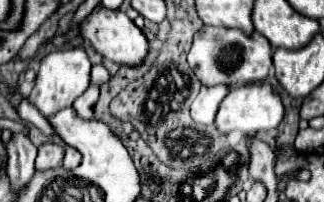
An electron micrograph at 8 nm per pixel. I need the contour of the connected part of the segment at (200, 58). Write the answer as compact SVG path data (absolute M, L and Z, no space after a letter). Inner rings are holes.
M203 27L195 33L191 51L187 55L187 63L197 75L203 85L245 85L265 81L269 69L273 67L271 61L271 43L261 33L243 33L241 29L227 29L227 27Z

